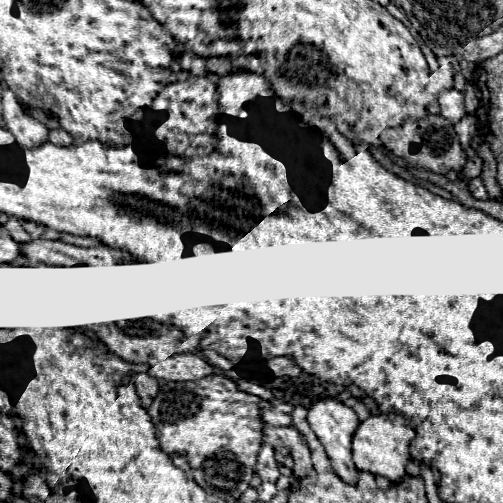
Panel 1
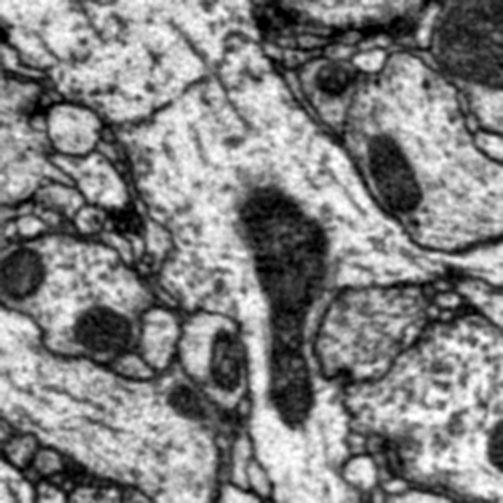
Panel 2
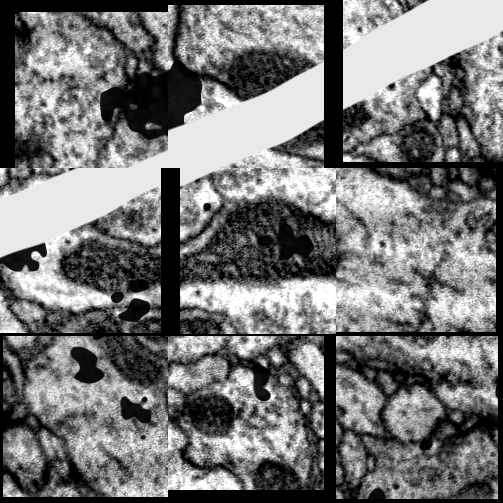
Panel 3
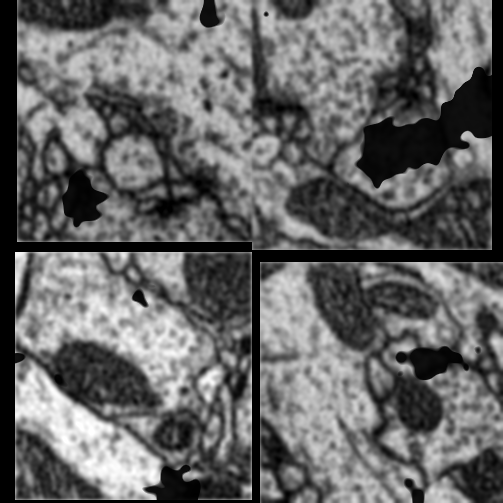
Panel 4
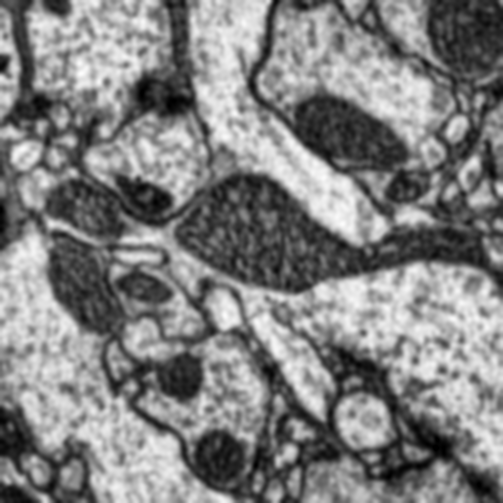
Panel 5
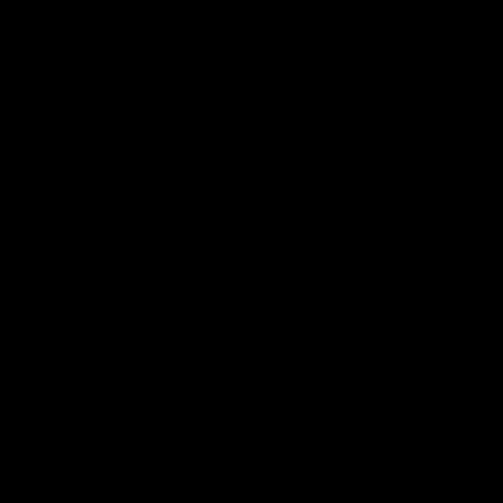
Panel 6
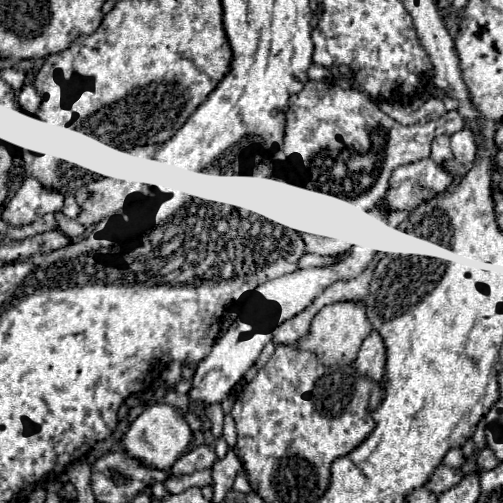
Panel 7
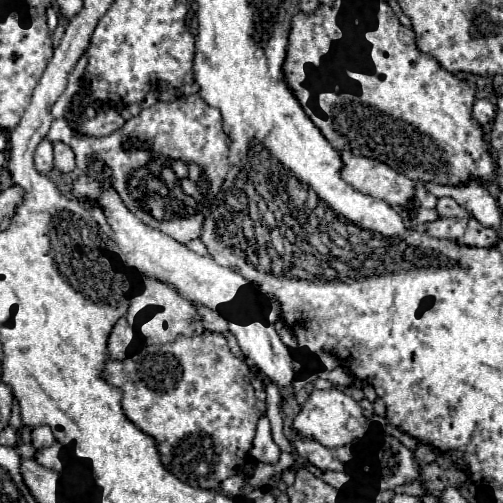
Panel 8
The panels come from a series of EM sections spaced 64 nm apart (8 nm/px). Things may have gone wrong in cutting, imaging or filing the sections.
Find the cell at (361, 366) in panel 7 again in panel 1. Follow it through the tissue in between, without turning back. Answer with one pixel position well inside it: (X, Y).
(147, 385)

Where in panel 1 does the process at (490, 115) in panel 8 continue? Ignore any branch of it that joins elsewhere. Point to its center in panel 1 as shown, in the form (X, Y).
(452, 103)

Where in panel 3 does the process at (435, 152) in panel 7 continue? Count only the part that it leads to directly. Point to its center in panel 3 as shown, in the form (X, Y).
(19, 170)

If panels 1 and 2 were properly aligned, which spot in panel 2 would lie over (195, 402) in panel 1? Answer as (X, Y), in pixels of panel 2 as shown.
(101, 312)

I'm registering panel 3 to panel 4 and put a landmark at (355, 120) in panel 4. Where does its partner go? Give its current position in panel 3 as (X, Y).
(97, 141)

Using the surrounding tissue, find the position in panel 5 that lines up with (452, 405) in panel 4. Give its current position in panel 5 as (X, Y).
(214, 377)

